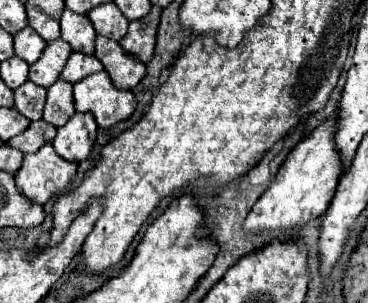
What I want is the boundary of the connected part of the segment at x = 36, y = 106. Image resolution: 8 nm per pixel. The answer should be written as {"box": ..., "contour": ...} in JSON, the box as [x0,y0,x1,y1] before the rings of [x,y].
{"box":[14,80,46,120],"contour":[[[30,80],[14,90],[14,106],[28,120],[40,120],[42,108],[46,102],[46,90],[42,86],[32,84]]]}

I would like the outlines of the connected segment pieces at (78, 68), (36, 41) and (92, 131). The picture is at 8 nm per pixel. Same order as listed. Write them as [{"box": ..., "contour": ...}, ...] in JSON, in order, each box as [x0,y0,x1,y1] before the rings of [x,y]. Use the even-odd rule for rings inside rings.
[{"box":[60,52,104,84],"contour":[[[74,52],[70,56],[70,60],[66,62],[60,78],[74,84],[74,82],[80,82],[82,78],[86,78],[94,72],[100,72],[100,70],[104,70],[104,66],[96,56],[86,56],[82,52]]]},{"box":[14,26,46,64],"contour":[[[28,26],[24,30],[20,30],[16,36],[14,36],[14,50],[16,50],[16,56],[20,56],[22,60],[26,60],[28,64],[34,64],[42,50],[44,50],[46,42]]]},{"box":[52,114,96,162],"contour":[[[74,114],[64,126],[58,128],[56,138],[52,140],[58,156],[70,162],[86,160],[94,142],[96,142],[96,120],[88,114]]]}]

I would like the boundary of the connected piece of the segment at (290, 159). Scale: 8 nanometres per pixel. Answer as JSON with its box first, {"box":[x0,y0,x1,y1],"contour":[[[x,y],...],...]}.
{"box":[244,110,342,232],"contour":[[[338,110],[324,120],[320,126],[312,130],[306,138],[302,138],[286,156],[284,164],[276,172],[274,180],[266,188],[266,192],[260,196],[260,200],[254,204],[252,212],[248,214],[244,222],[246,232],[272,232],[272,230],[290,230],[298,228],[326,212],[330,206],[338,178],[342,174],[340,154],[334,144],[336,134],[336,118]]]}

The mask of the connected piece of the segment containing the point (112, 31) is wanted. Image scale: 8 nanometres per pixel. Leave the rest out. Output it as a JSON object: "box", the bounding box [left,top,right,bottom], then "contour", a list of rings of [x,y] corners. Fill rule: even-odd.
{"box":[88,2,128,40],"contour":[[[114,2],[102,4],[96,10],[88,12],[90,22],[94,24],[96,32],[110,38],[110,40],[120,40],[128,32],[128,18],[120,12],[120,8]]]}

